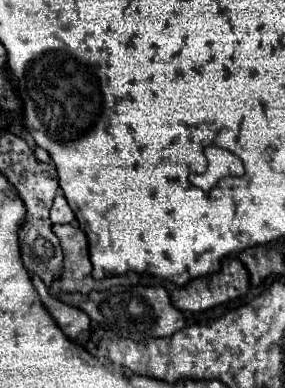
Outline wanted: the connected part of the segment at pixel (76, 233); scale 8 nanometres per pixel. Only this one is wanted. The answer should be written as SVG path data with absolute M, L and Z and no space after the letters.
M76 223L52 225L52 231L60 239L62 251L64 251L64 275L50 289L54 297L58 295L58 291L70 291L70 293L78 291L82 295L88 295L90 291L102 291L112 285L122 285L126 281L124 277L108 277L102 281L96 281L92 277L88 241L84 231Z

